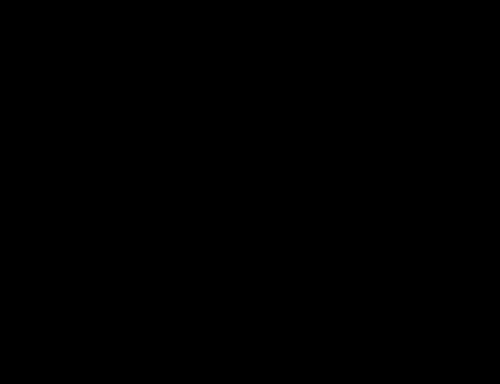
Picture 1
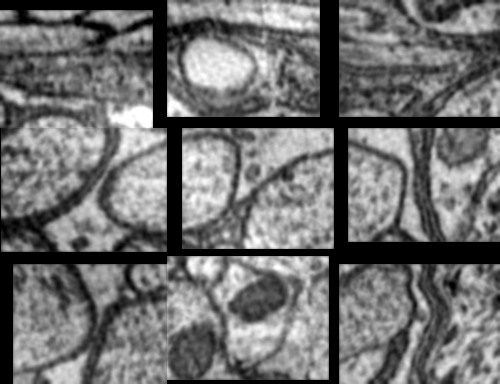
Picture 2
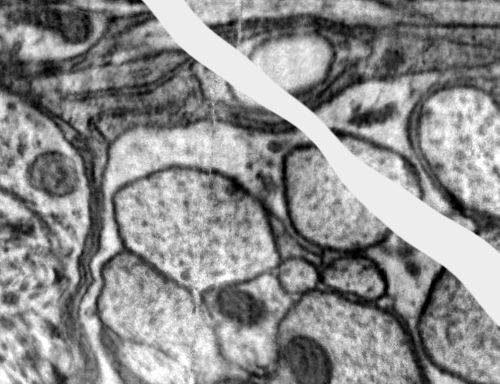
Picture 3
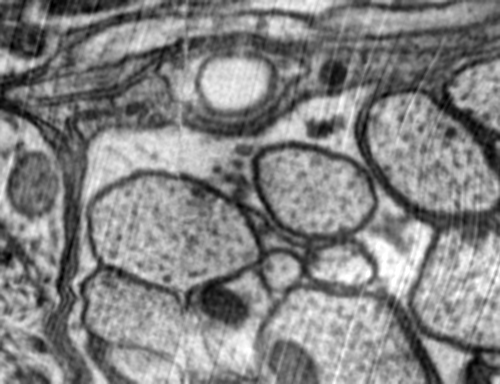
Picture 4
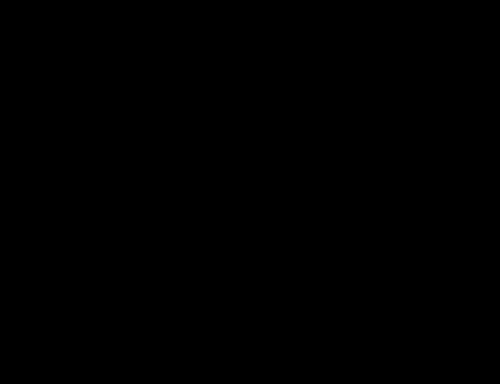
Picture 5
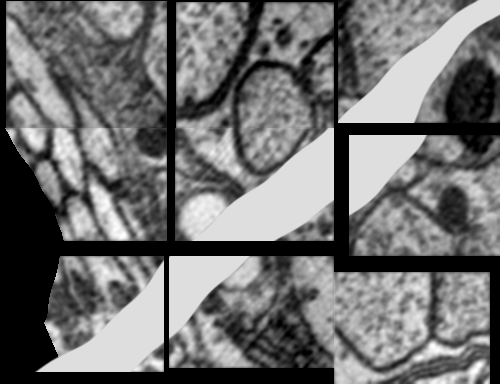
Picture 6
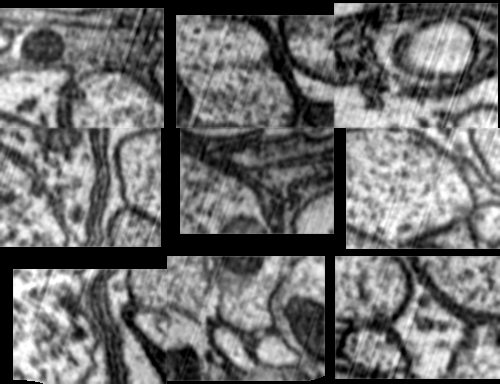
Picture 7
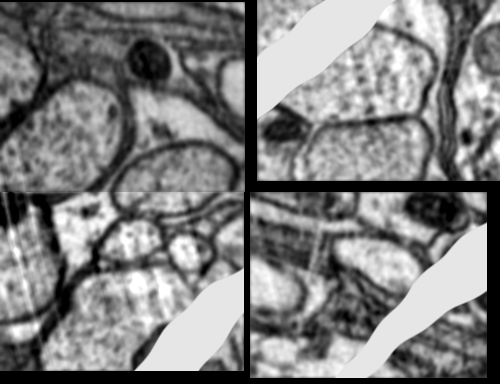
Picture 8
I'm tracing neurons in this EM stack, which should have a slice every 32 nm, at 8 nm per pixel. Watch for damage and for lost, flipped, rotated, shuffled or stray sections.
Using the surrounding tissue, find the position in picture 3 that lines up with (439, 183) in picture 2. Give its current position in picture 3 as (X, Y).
(81, 211)

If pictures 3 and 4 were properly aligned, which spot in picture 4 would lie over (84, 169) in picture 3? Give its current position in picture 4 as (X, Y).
(65, 176)

